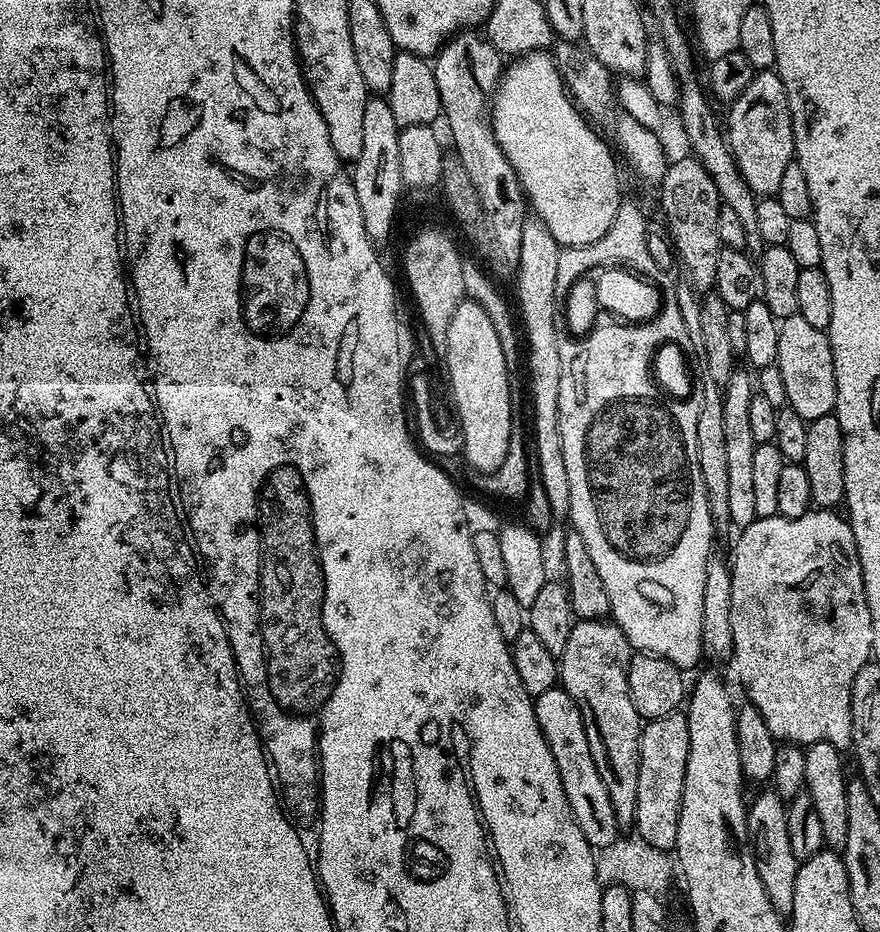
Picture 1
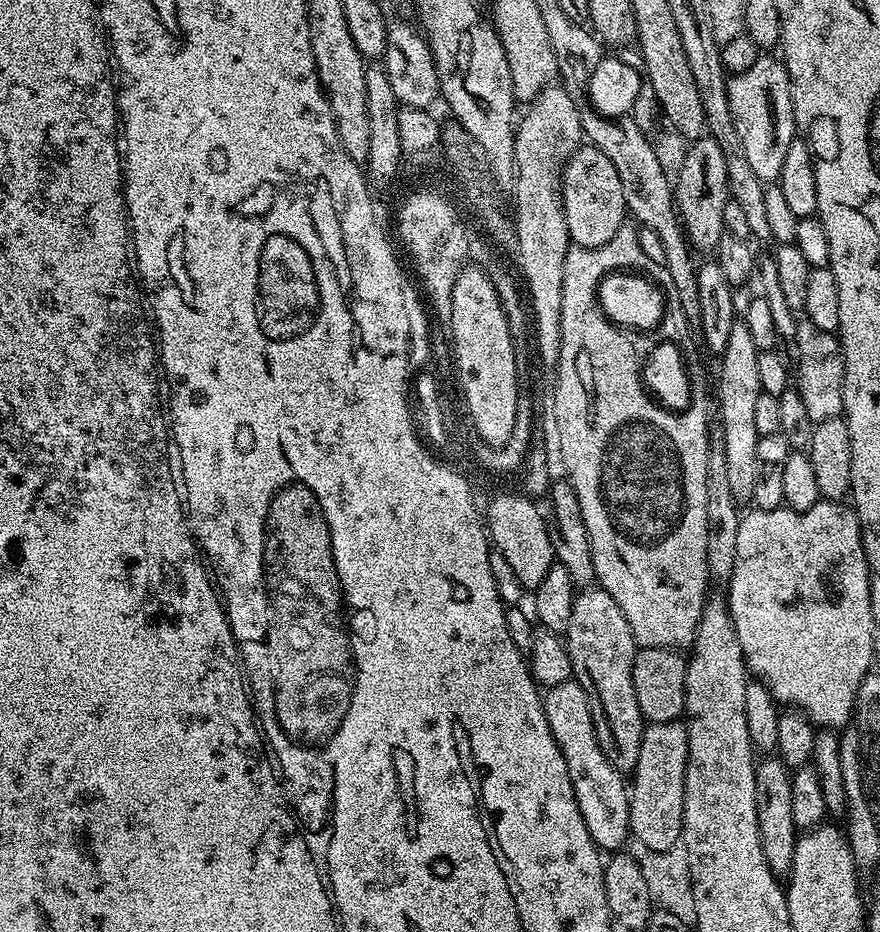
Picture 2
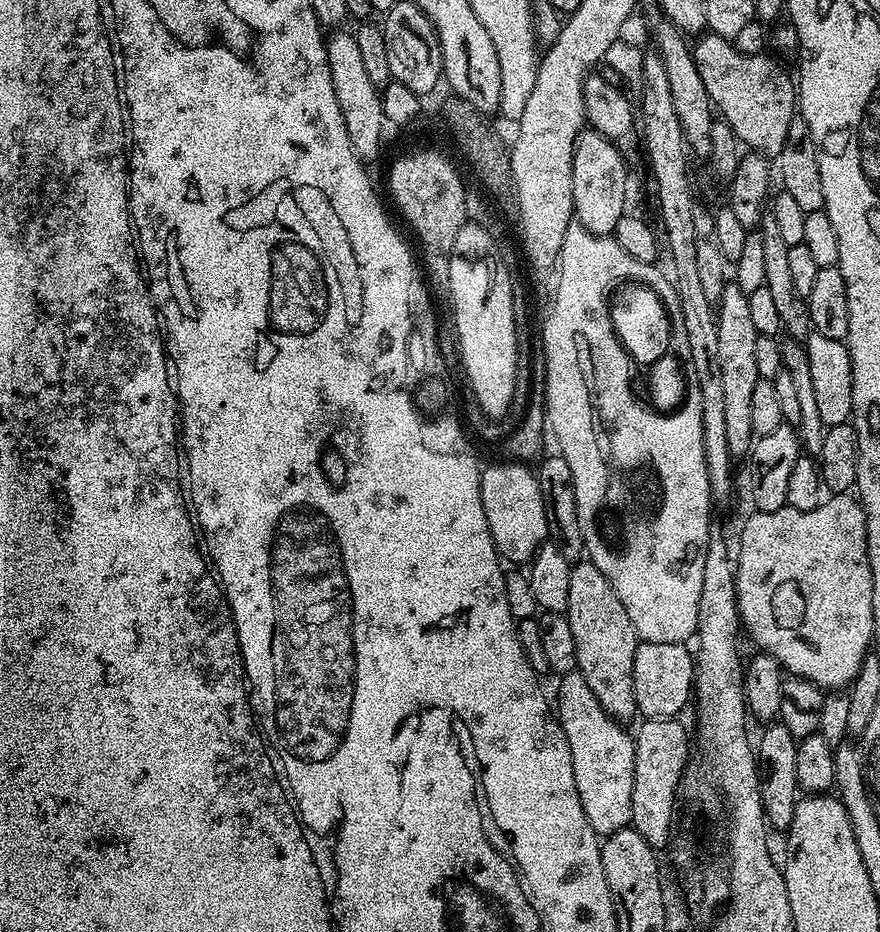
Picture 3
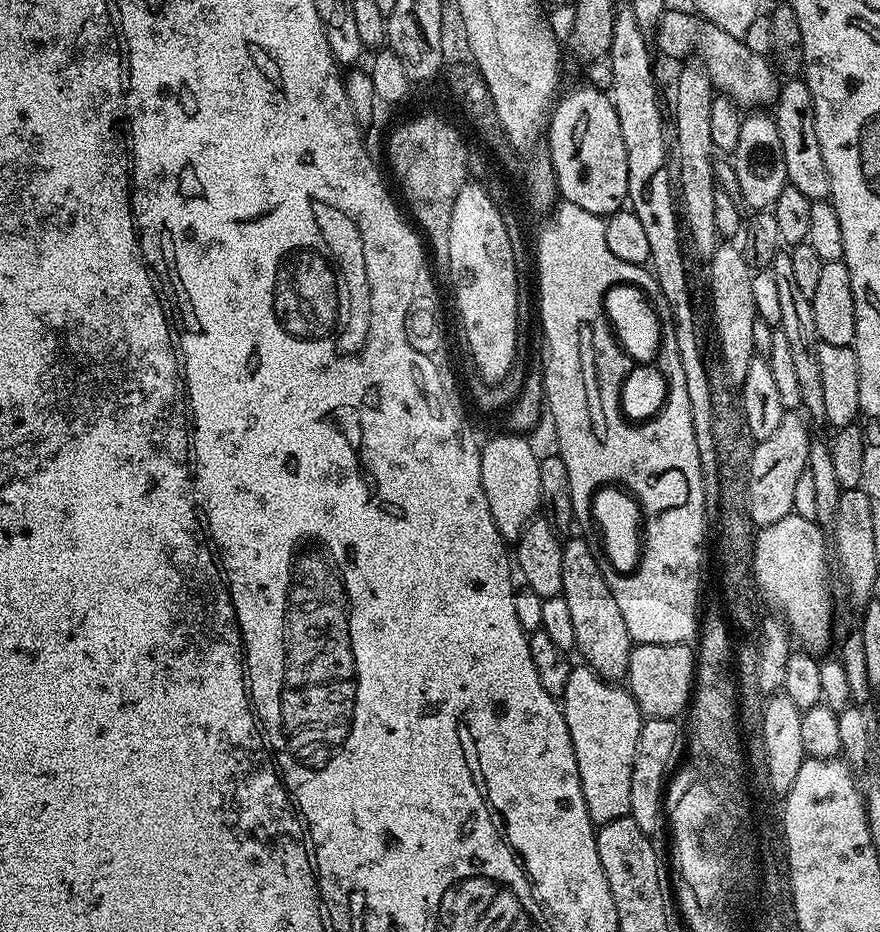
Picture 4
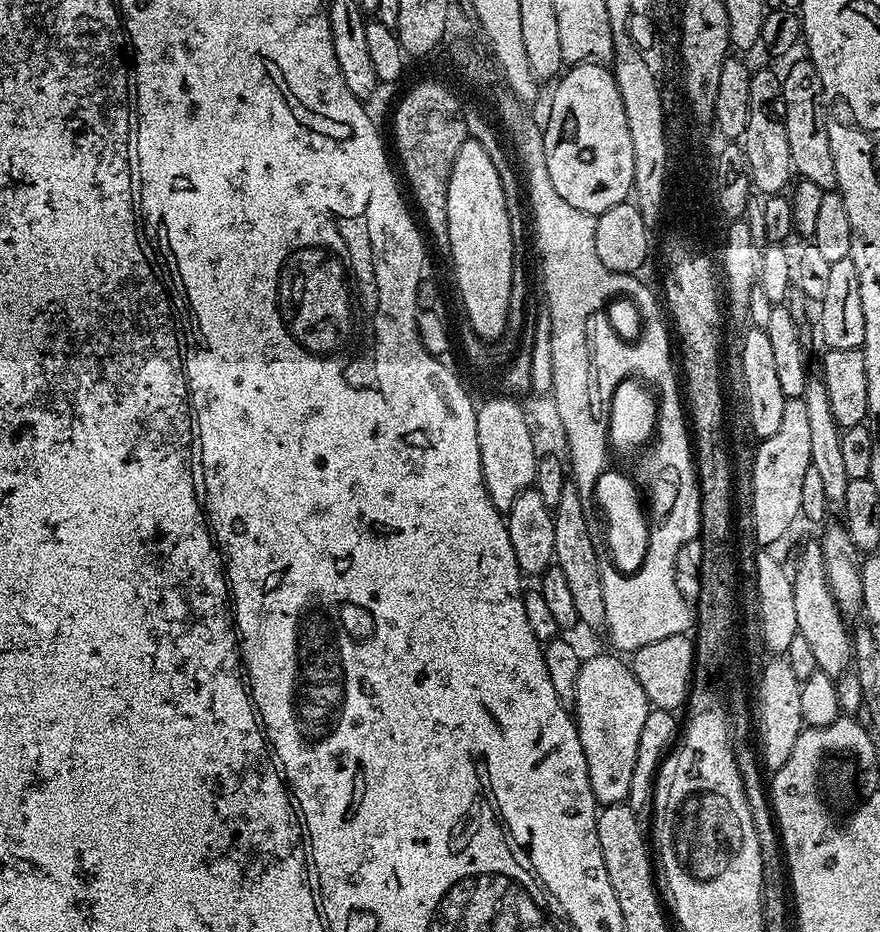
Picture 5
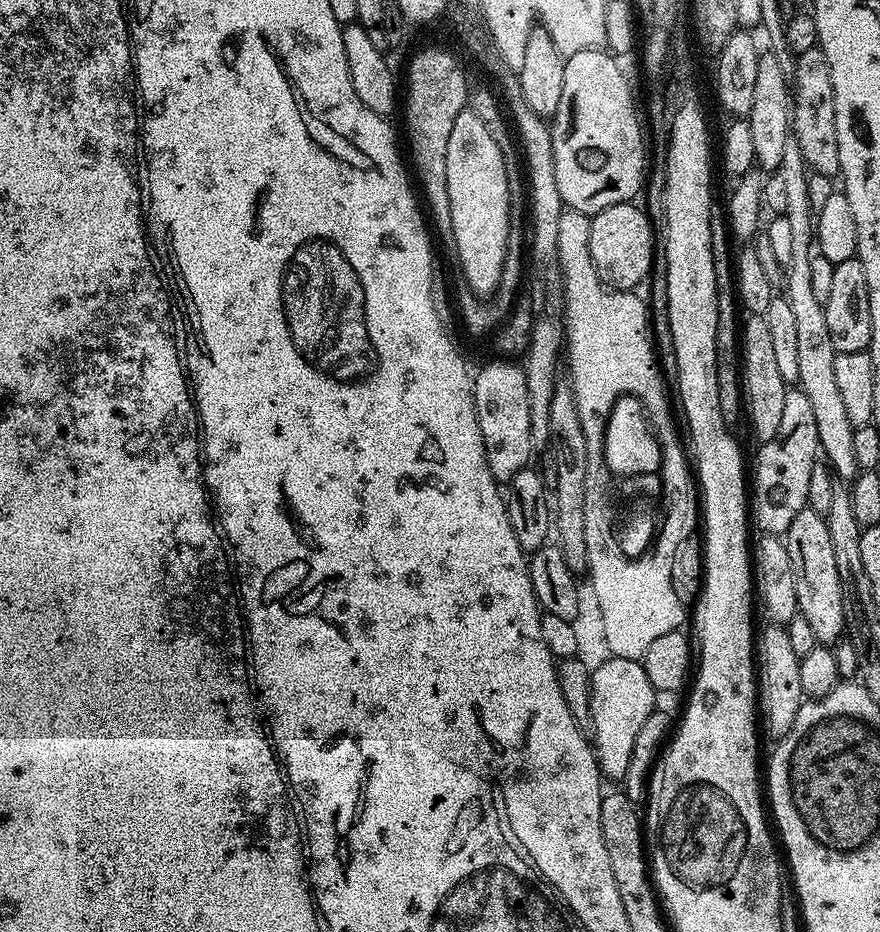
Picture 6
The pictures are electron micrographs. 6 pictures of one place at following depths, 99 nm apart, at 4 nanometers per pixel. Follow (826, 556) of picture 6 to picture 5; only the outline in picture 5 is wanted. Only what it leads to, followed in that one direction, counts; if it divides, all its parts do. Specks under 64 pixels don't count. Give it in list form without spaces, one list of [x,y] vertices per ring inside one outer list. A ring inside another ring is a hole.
[[[819,543],[808,544],[796,556],[796,572],[791,573],[794,586],[794,611],[798,614],[798,635],[806,638],[810,651],[814,654],[817,669],[827,676],[837,678],[853,667],[852,638],[846,630],[845,617],[835,604],[834,595],[827,585],[826,568],[823,565]]]

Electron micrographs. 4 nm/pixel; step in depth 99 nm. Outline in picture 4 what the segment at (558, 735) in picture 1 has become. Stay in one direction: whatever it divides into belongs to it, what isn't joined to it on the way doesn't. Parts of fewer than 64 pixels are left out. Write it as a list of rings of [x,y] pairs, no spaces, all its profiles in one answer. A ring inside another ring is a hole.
[[[587,666],[572,668],[570,678],[566,681],[566,690],[562,697],[562,711],[566,730],[570,730],[570,742],[574,746],[574,758],[578,762],[578,778],[582,782],[582,794],[586,798],[586,810],[593,825],[609,824],[618,818],[629,815],[630,778],[634,774],[636,743],[640,737],[642,717],[640,708],[634,702],[627,687],[611,680],[603,680],[593,668]]]

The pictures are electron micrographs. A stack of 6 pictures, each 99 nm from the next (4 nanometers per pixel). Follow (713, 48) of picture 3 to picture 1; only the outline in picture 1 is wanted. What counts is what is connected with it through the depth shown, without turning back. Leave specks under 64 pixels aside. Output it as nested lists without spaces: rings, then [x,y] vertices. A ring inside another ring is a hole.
[[[774,70],[757,71],[750,86],[746,86],[746,90],[742,90],[742,94],[738,94],[738,98],[731,101],[729,108],[732,109],[728,112],[728,126],[726,122],[726,143],[732,151],[732,158],[740,171],[740,177],[757,197],[775,196],[779,184],[782,183],[782,174],[786,166],[794,163],[796,151],[796,143],[792,137],[792,115],[782,78]]]

